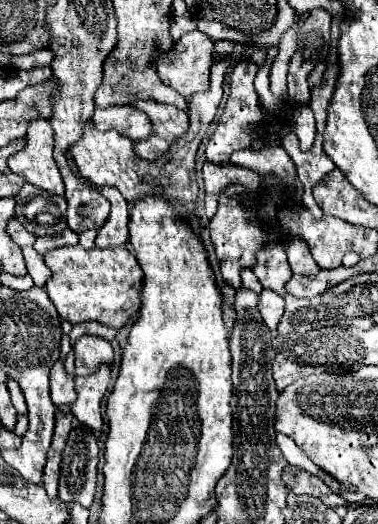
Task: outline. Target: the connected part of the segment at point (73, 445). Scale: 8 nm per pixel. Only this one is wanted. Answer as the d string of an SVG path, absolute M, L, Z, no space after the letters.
M83 424L75 426L67 438L59 468L59 498L63 502L79 502L85 508L91 506L97 486L97 462L99 446L95 432Z

